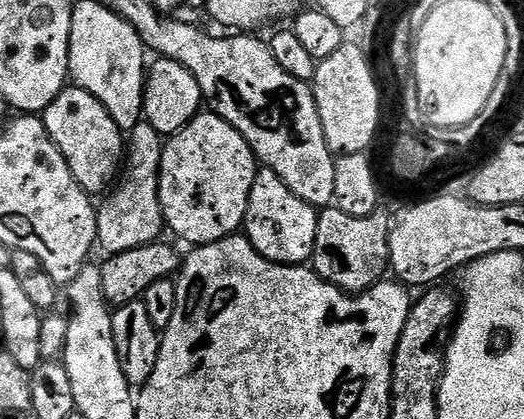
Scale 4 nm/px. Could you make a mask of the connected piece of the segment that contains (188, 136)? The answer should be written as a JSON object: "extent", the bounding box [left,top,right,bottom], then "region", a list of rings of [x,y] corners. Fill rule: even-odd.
{"extent":[158,110,260,246],"region":[[[209,110],[199,111],[194,119],[165,141],[162,164],[158,167],[158,197],[162,207],[165,227],[170,228],[190,246],[211,244],[235,235],[246,223],[248,198],[252,194],[252,182],[260,170],[254,151],[248,142],[224,118]]]}

